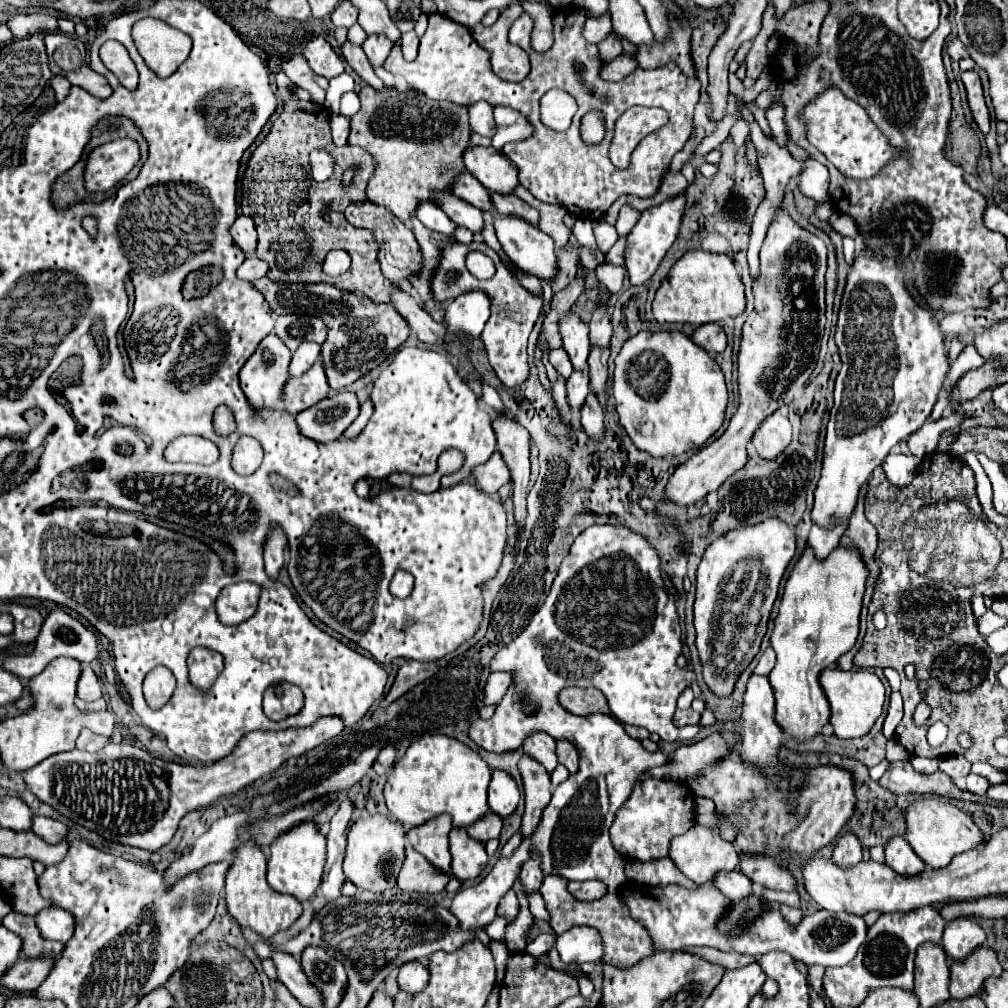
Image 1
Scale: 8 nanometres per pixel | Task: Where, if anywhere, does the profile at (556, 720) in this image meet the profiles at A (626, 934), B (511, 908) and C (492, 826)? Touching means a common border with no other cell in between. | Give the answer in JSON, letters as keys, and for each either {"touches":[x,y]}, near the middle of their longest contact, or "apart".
{"A":{"touches":[556,874]},"B":{"touches":[502,897]},"C":"apart"}

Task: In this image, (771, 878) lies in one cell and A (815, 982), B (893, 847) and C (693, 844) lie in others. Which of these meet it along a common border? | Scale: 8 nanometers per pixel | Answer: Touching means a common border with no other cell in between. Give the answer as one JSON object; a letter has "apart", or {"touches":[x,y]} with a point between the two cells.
{"A":"apart","B":"apart","C":{"touches":[739,860]}}

